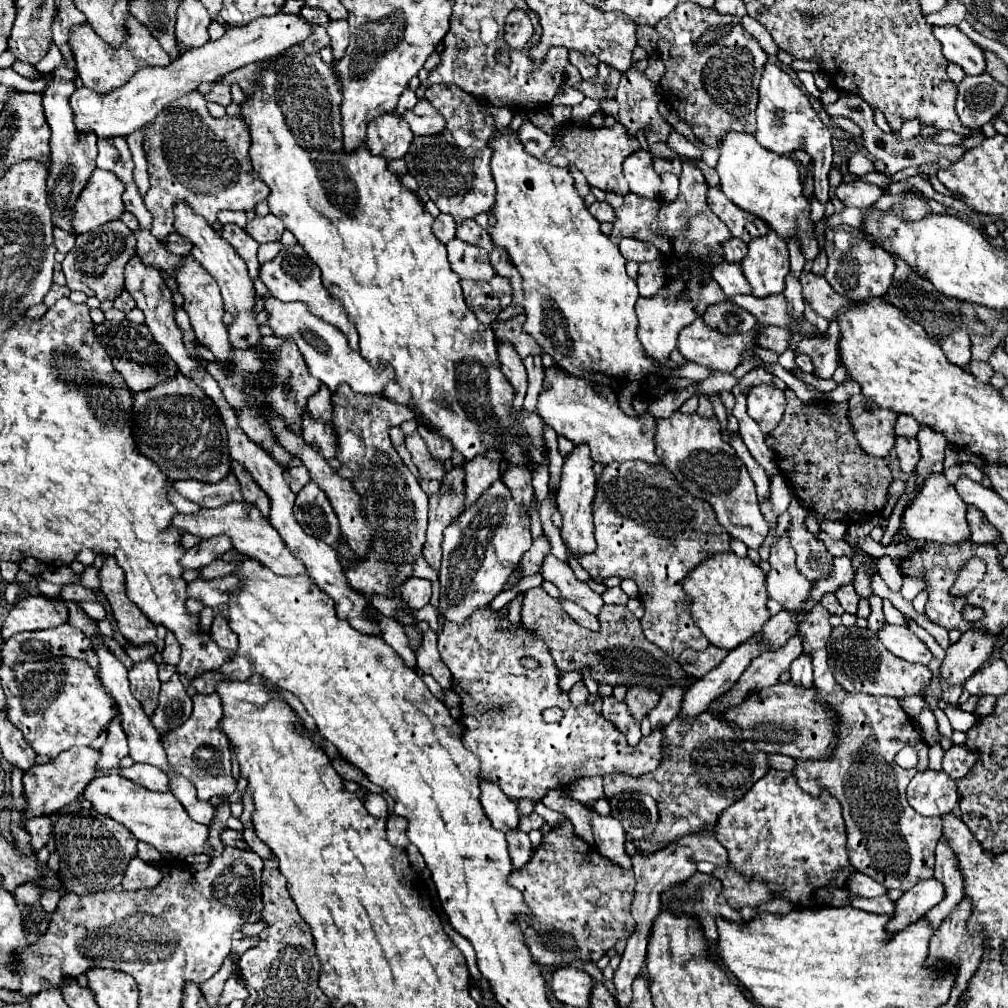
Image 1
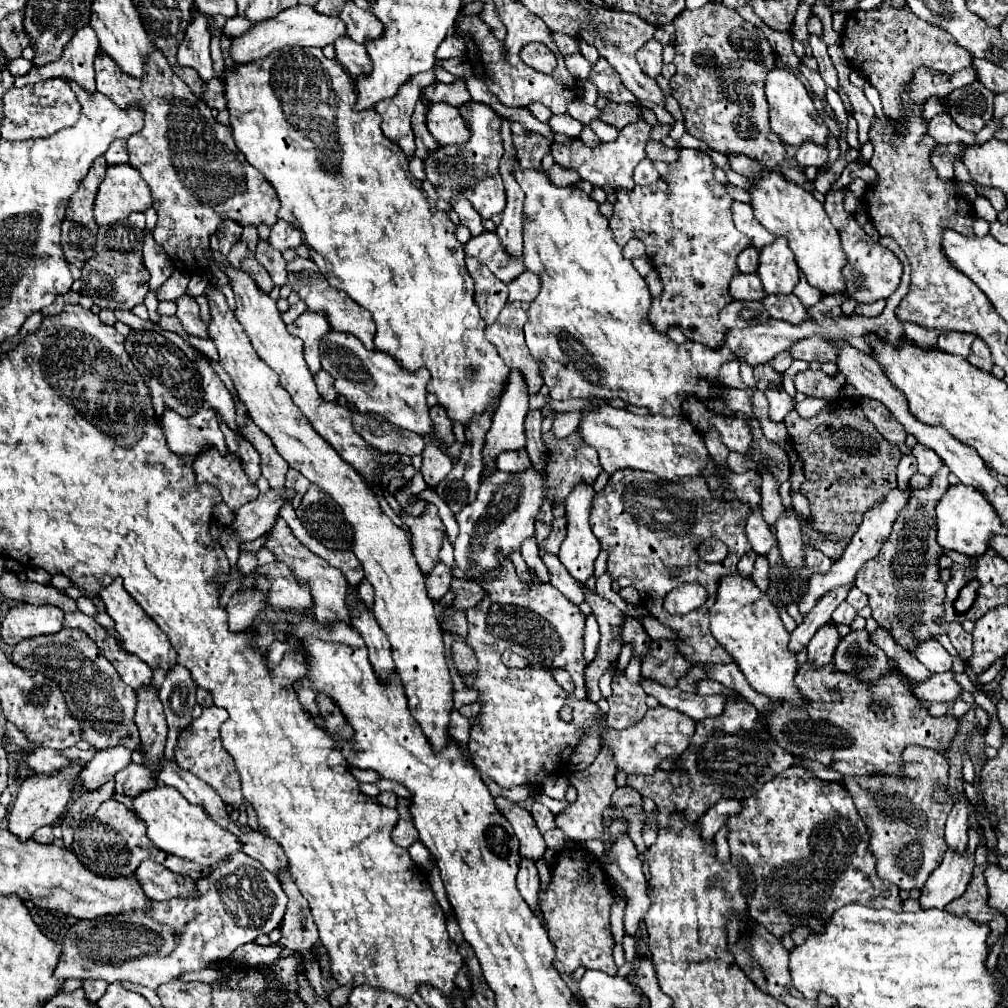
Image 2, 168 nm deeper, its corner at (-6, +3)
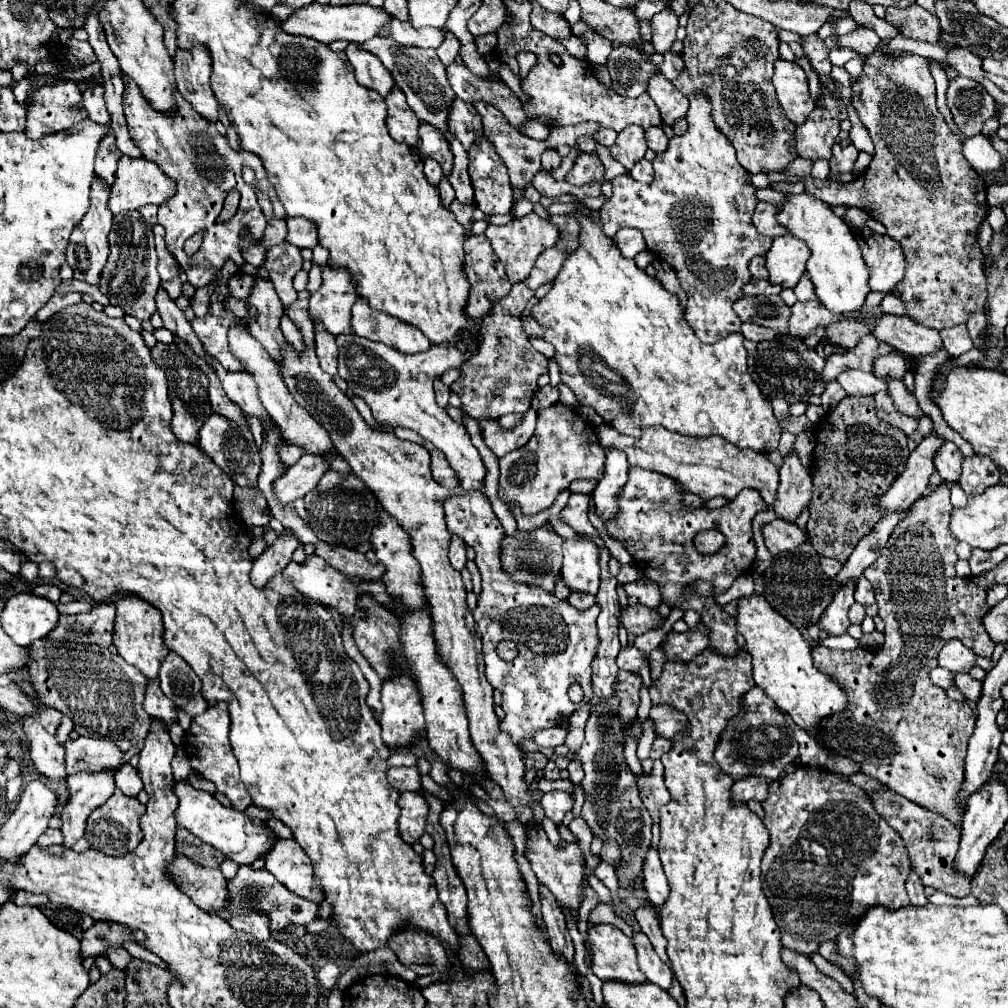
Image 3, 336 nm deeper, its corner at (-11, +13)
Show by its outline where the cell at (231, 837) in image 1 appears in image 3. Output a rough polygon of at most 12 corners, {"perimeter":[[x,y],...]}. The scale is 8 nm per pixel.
{"perimeter":[[277,839],[265,867],[295,895],[321,903],[311,861],[293,839]]}

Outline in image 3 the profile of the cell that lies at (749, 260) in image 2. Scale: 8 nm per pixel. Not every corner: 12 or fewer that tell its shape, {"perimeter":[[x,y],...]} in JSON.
{"perimeter":[[753,257],[749,271],[753,277],[767,279],[765,257]]}

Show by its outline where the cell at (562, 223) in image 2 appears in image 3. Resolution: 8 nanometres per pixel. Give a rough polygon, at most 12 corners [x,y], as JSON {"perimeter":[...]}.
{"perimeter":[[599,221],[531,307],[619,433],[775,451],[745,337],[699,341]]}

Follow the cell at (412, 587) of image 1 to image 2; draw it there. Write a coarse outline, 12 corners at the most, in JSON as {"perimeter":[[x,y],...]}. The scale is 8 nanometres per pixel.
{"perimeter":[[442,561],[426,579],[430,599],[442,599],[450,589],[452,571]]}

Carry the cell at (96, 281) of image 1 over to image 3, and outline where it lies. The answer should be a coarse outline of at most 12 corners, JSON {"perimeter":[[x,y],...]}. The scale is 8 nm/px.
{"perimeter":[[139,211],[113,217],[99,291],[155,313],[157,253]]}

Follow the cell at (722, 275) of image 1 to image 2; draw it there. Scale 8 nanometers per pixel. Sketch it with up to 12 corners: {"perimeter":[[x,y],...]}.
{"perimeter":[[734,275],[730,293],[742,301],[766,297],[758,277]]}

